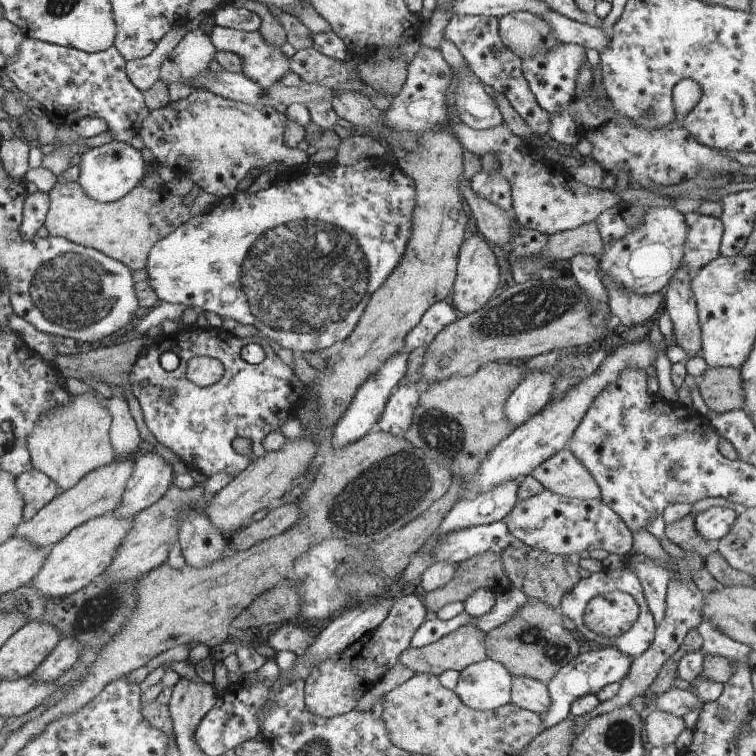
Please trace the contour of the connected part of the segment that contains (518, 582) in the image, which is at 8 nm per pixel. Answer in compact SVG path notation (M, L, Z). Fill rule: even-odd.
M517 540L501 554L504 569L508 570L508 578L514 585L514 589L521 590L523 594L533 597L552 608L560 606L564 594L567 594L581 580L578 572L577 557L556 556L542 550L532 549L524 542Z

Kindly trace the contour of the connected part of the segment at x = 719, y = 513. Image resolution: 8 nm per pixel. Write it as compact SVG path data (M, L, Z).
M729 507L710 508L693 516L694 526L706 540L721 540L732 530L738 514Z

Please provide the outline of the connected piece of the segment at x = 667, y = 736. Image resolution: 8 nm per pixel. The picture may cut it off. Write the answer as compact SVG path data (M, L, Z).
M649 708L645 718L645 741L650 748L672 746L690 721L658 709Z

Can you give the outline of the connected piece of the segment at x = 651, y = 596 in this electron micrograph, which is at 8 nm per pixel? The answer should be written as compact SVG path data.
M632 553L627 556L628 568L633 570L642 581L643 588L647 594L648 607L651 608L657 623L662 622L666 611L667 585L671 580L670 572L658 564L652 562L634 562Z

